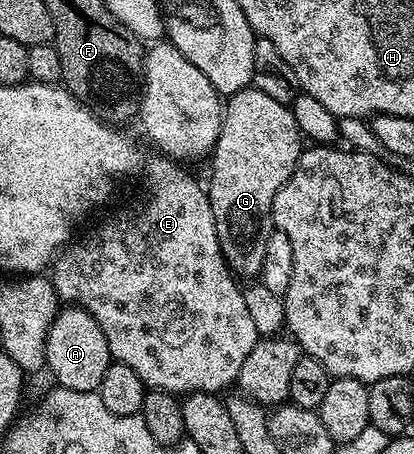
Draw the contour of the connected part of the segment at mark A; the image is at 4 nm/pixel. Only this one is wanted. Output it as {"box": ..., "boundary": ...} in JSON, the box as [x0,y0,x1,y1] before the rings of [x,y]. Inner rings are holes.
{"box":[47,305,112,391],"boundary":[[[74,305],[64,306],[55,314],[53,325],[47,338],[47,365],[54,382],[65,389],[74,391],[98,391],[105,369],[112,363],[109,341],[101,333],[101,325],[85,309]]]}

